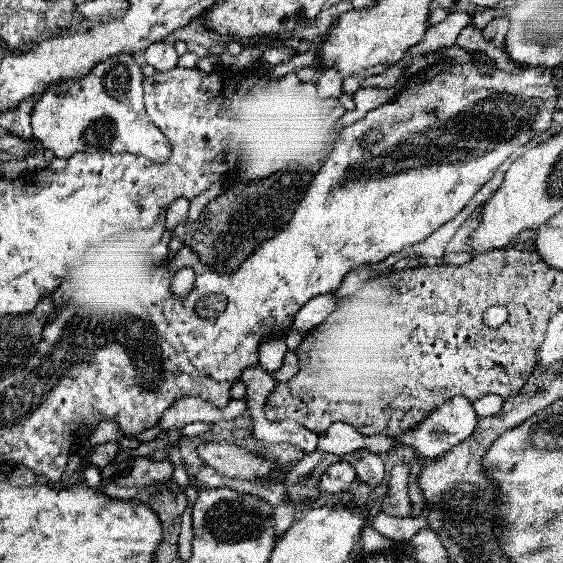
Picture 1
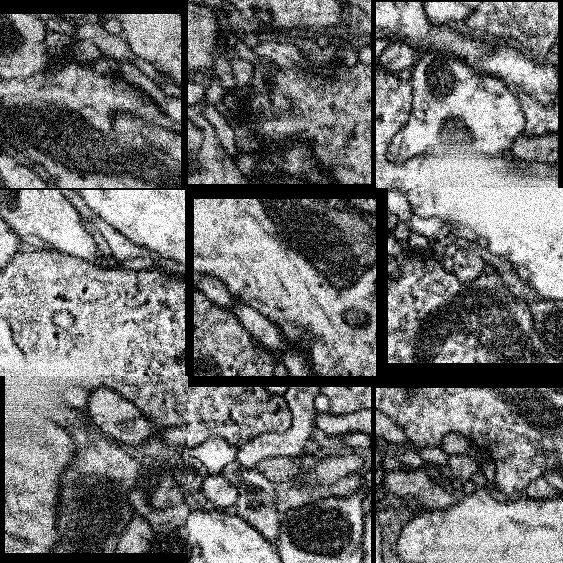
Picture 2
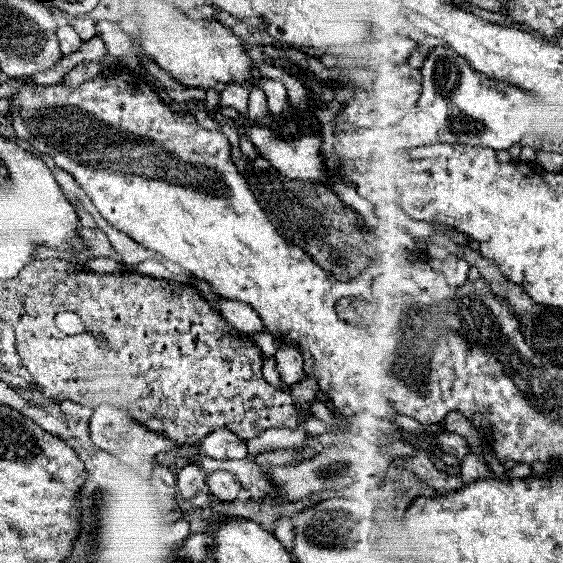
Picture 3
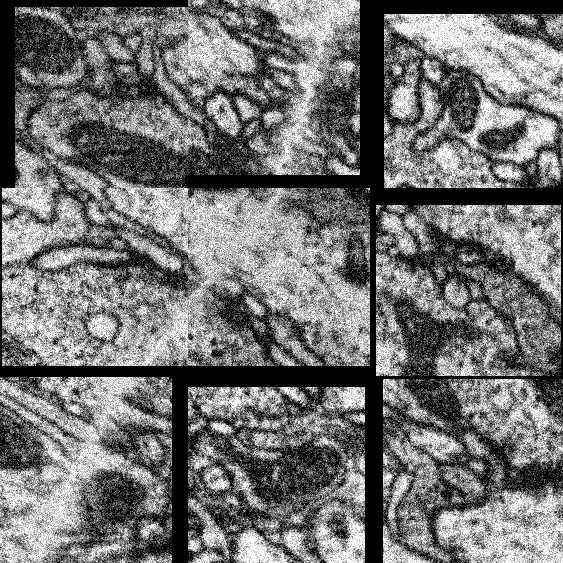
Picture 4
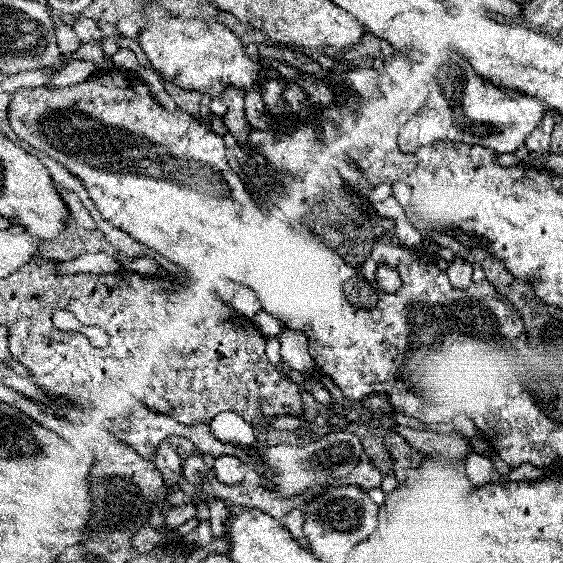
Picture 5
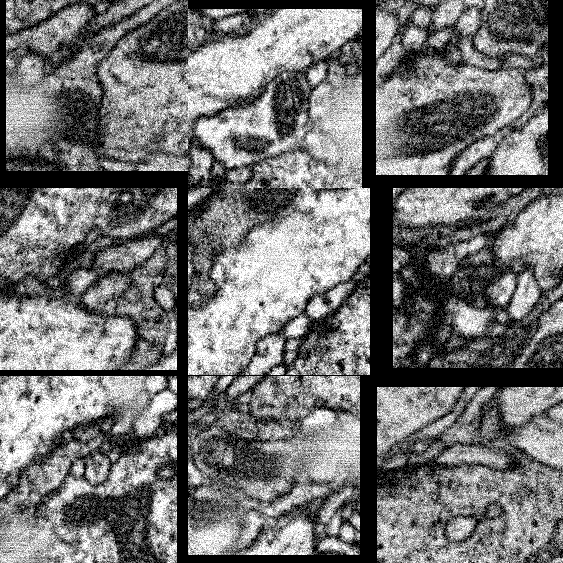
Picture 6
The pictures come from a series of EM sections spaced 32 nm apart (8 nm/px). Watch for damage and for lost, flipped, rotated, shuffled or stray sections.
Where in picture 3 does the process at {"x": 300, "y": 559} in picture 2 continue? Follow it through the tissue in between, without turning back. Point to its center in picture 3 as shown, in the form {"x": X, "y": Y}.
{"x": 335, "y": 541}

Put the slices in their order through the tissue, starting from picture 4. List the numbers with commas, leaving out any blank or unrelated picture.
4, 6, 5, 3, 1, 2

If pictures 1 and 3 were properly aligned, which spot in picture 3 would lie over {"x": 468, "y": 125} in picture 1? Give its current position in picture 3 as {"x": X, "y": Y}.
{"x": 94, "y": 133}

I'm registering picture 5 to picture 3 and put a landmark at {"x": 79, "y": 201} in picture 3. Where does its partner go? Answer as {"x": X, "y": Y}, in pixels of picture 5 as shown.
{"x": 74, "y": 200}

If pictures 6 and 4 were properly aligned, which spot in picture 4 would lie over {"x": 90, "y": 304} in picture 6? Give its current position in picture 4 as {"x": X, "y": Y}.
{"x": 473, "y": 492}

